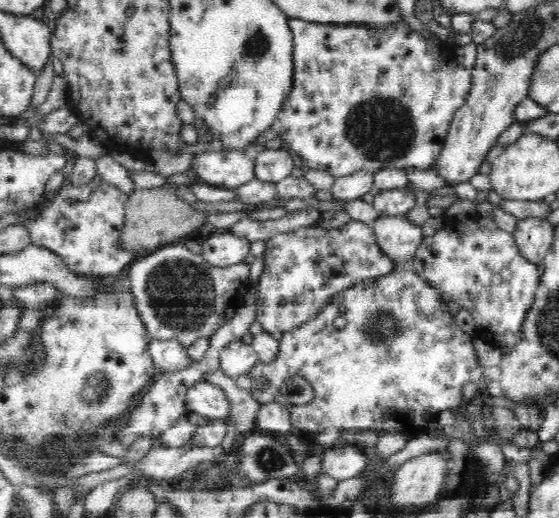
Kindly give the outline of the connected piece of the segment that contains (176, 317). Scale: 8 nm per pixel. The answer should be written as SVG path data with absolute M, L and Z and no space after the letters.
M169 243L137 258L124 275L130 283L136 312L145 325L148 337L164 341L175 340L184 349L189 349L199 340L211 339L217 329L234 317L238 306L243 304L245 293L250 288L249 269L250 265L247 262L226 267L213 266L201 254L195 254L187 249L183 243Z

